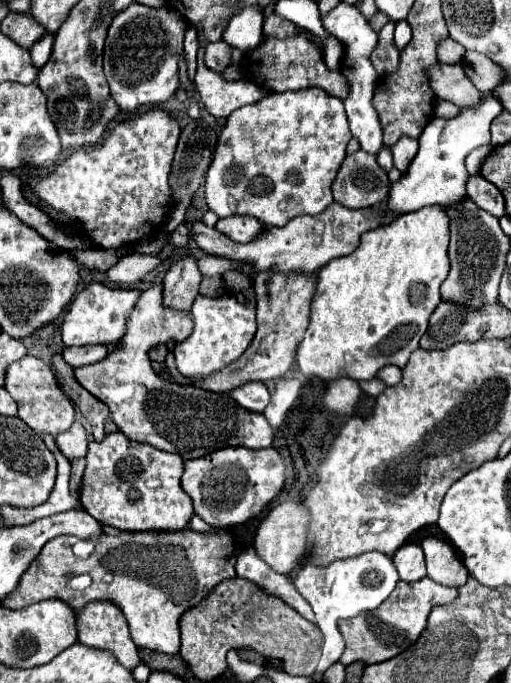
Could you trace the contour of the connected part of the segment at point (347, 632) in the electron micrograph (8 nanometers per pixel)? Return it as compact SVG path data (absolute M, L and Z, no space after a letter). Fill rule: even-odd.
M428 576L418 582L410 582L410 584L398 582L398 586L392 590L390 598L386 598L386 602L382 602L382 606L378 606L378 610L358 614L350 620L338 622L338 630L346 642L340 662L344 666L358 662L358 660L364 664L376 664L376 662L384 662L384 660L398 656L400 652L404 652L408 646L412 646L418 640L420 632L426 628L430 610L436 604L452 602L456 598L456 594L458 592L454 588L446 588L446 586L430 580Z

